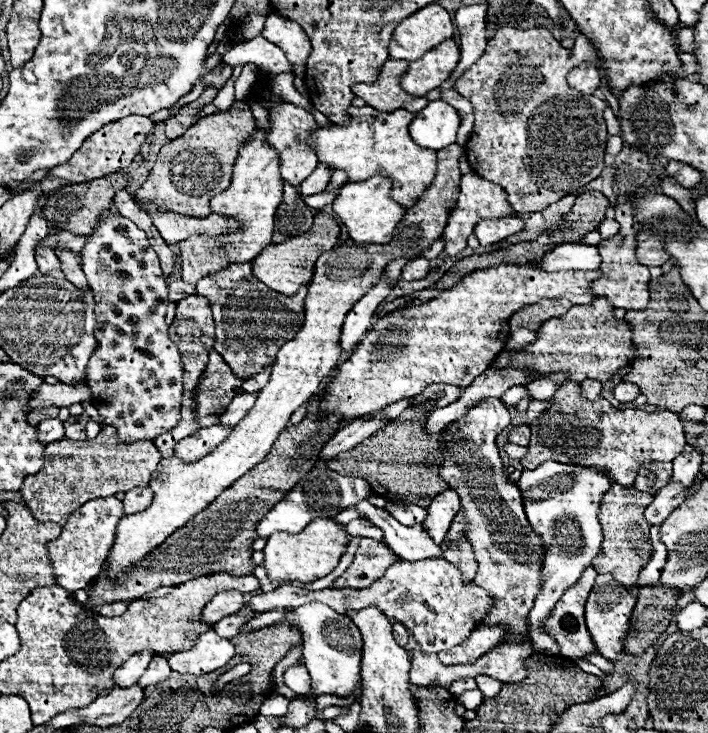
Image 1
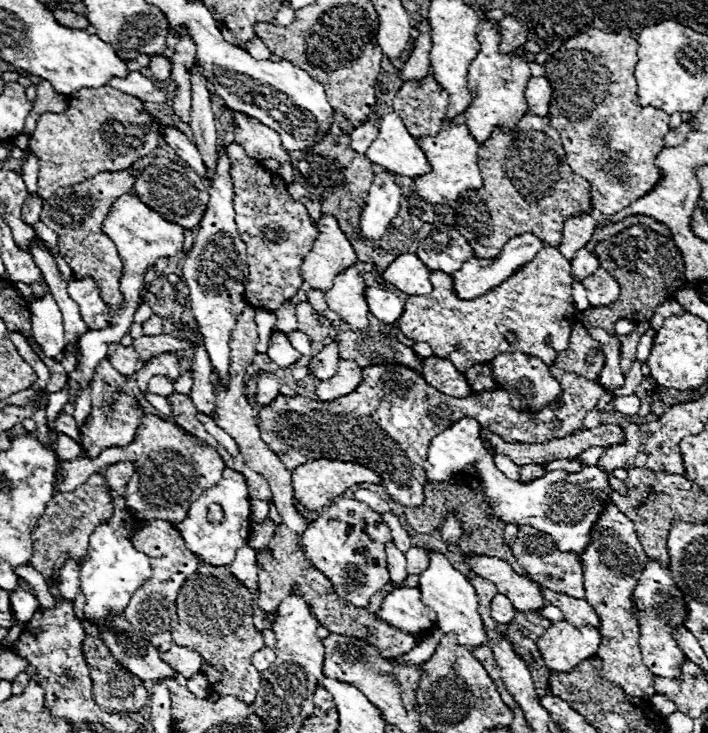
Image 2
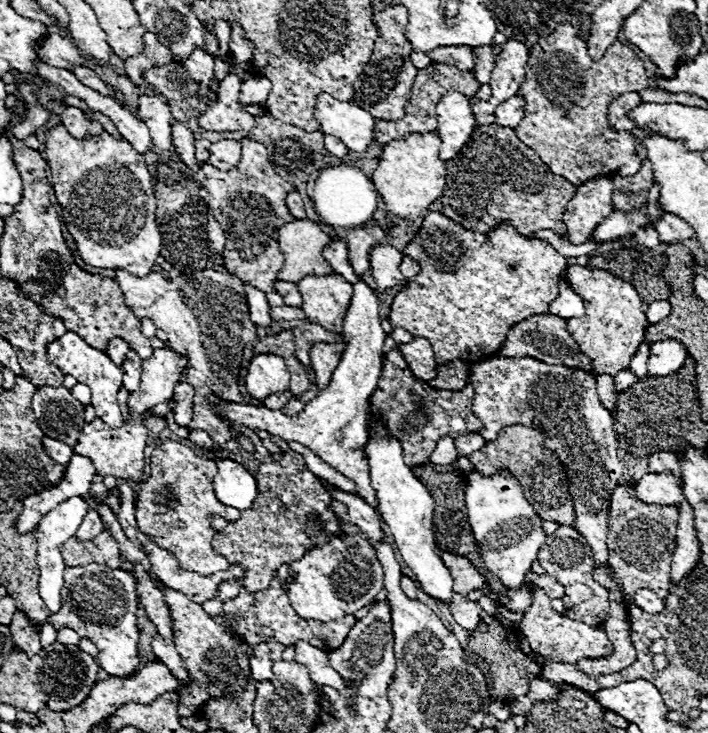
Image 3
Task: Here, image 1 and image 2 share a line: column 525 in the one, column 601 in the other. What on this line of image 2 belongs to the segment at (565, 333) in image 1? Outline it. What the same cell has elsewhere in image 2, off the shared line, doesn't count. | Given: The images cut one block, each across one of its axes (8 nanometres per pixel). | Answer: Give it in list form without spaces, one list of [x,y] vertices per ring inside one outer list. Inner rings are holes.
[[[576,322],[572,324],[568,348],[556,356],[554,364],[566,372],[578,372],[588,380],[598,380],[598,374],[604,368],[604,352],[586,328]]]

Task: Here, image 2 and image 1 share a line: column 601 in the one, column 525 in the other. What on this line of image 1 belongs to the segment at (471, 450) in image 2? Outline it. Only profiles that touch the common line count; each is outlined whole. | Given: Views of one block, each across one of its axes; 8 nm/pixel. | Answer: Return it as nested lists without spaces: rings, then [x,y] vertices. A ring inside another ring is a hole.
[[[544,462],[534,470],[522,470],[522,478],[518,480],[524,512],[532,530],[544,540],[544,556],[542,556],[542,588],[534,606],[530,610],[530,640],[532,648],[542,654],[558,654],[556,642],[542,632],[540,620],[548,616],[552,604],[562,598],[562,594],[582,578],[582,572],[592,566],[592,560],[602,550],[602,526],[598,522],[598,508],[602,494],[608,490],[612,480],[602,472],[560,464],[560,462]]]

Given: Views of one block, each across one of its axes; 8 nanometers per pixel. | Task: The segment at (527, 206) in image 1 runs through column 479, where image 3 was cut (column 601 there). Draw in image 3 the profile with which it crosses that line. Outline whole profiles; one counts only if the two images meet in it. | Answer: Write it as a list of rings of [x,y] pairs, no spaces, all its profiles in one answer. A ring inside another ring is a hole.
[[[554,32],[548,38],[542,38],[538,44],[530,48],[530,60],[526,64],[526,76],[516,96],[524,98],[524,118],[514,128],[516,136],[530,146],[546,166],[558,174],[570,180],[574,186],[580,186],[596,176],[610,176],[612,172],[632,174],[640,168],[640,158],[636,156],[636,138],[630,132],[616,132],[608,126],[606,110],[608,104],[618,98],[624,92],[638,92],[642,88],[648,88],[648,74],[642,66],[642,60],[634,50],[628,46],[614,42],[606,56],[598,62],[592,62],[588,56],[588,48],[582,38],[578,38],[574,32]]]

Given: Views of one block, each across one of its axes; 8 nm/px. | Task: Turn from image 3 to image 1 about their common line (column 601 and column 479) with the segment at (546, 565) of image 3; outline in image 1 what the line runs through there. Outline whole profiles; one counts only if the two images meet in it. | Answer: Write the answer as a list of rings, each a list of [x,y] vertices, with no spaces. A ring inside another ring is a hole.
[[[426,558],[420,562],[408,562],[402,560],[400,564],[394,564],[388,568],[388,572],[382,576],[382,580],[376,580],[370,588],[352,590],[352,588],[322,588],[322,590],[304,590],[298,584],[282,584],[272,592],[262,592],[252,596],[236,614],[230,614],[222,618],[218,624],[214,624],[214,630],[220,632],[220,636],[236,636],[238,630],[248,622],[254,614],[276,610],[276,608],[296,608],[300,604],[308,604],[308,600],[324,602],[330,608],[336,608],[336,612],[346,614],[348,608],[364,608],[368,604],[376,604],[388,618],[402,622],[410,632],[414,642],[420,646],[424,654],[436,654],[444,648],[452,648],[468,636],[472,628],[482,624],[484,614],[496,604],[496,598],[492,598],[484,588],[480,588],[474,582],[464,582],[460,576],[460,570],[448,562],[446,558]]]

